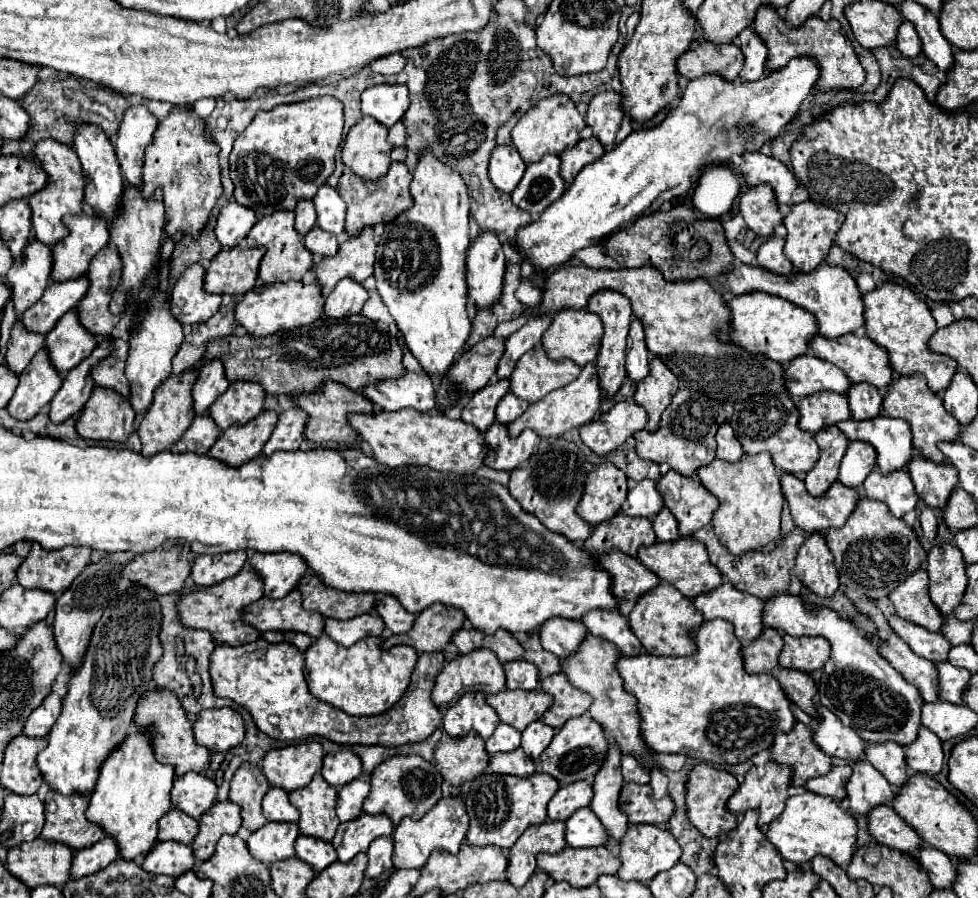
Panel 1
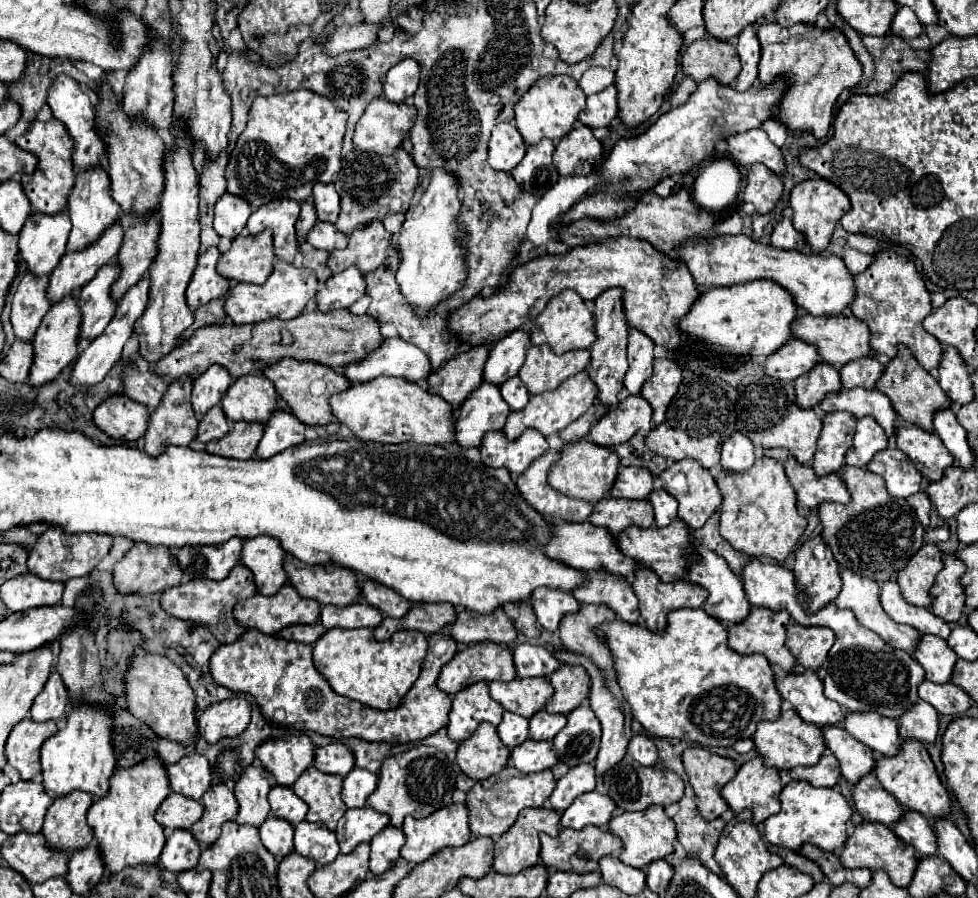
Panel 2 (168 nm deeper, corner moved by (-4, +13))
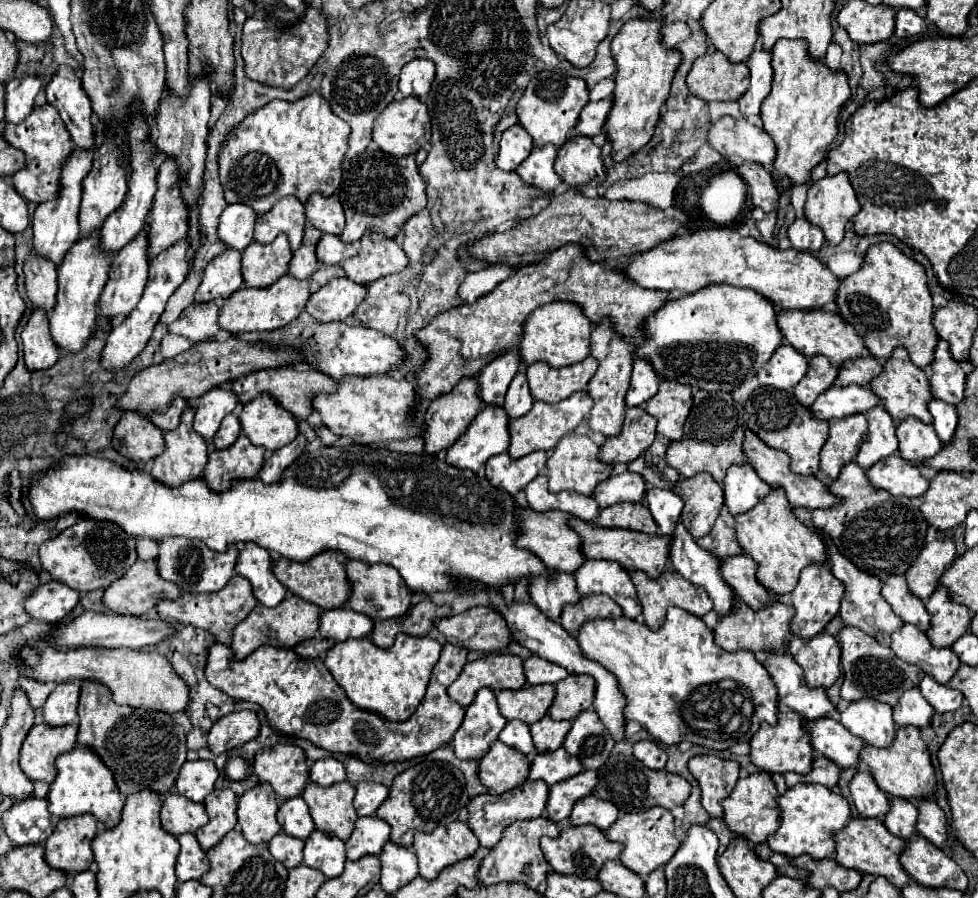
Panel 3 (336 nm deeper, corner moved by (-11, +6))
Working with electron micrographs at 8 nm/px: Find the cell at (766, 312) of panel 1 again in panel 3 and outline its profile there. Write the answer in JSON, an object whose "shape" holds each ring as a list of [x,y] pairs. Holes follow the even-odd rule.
{"shape":[[[708,285],[696,293],[670,299],[644,323],[644,341],[634,349],[634,357],[650,361],[652,369],[668,379],[704,391],[734,391],[742,381],[754,377],[770,355],[782,345],[782,333],[776,327],[776,307],[754,289],[732,285]]]}

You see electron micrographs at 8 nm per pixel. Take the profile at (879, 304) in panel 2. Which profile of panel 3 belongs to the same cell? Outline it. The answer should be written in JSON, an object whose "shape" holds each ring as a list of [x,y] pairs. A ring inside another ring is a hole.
{"shape":[[[874,243],[868,247],[862,267],[842,279],[834,303],[838,305],[840,317],[856,329],[870,349],[870,355],[880,363],[884,363],[898,345],[910,351],[910,359],[916,367],[926,367],[932,361],[938,335],[932,325],[934,307],[924,267],[892,243]]]}

